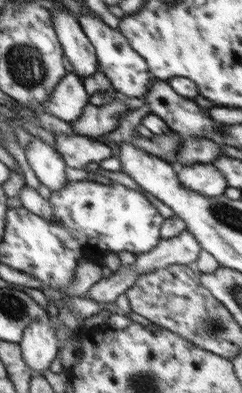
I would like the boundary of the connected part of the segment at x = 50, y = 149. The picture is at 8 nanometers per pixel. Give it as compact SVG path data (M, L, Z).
M33 137L24 154L40 184L47 186L51 192L60 190L69 181L65 176L65 161L56 148L47 142Z

